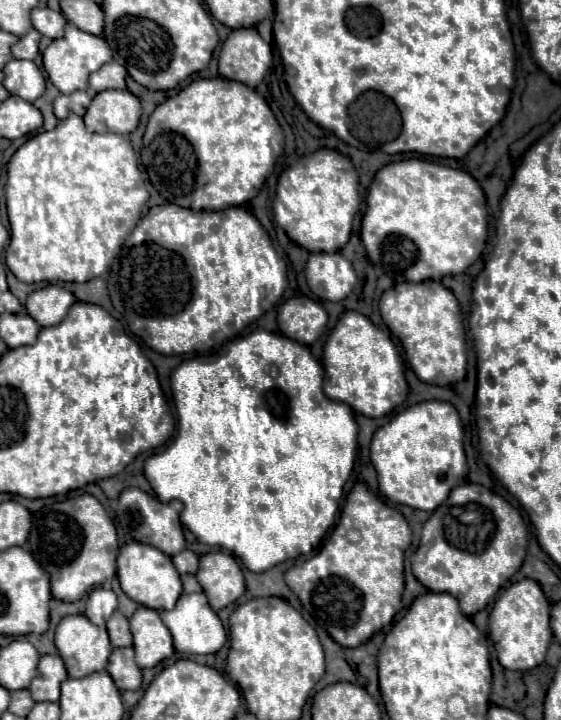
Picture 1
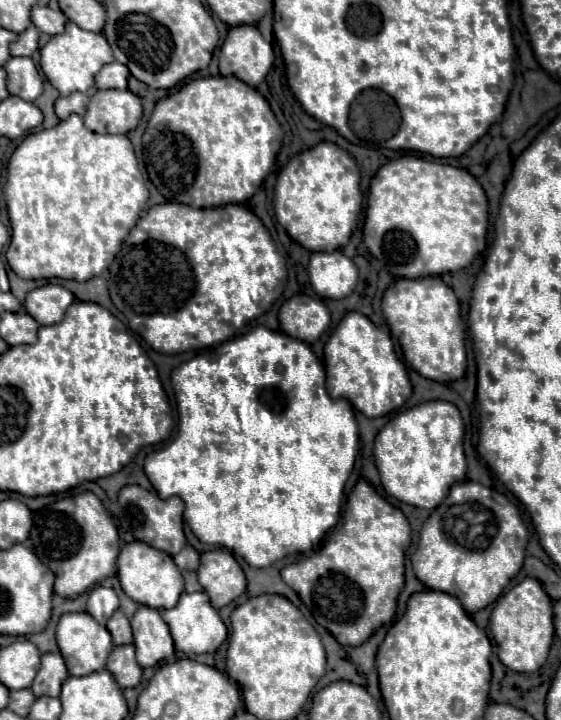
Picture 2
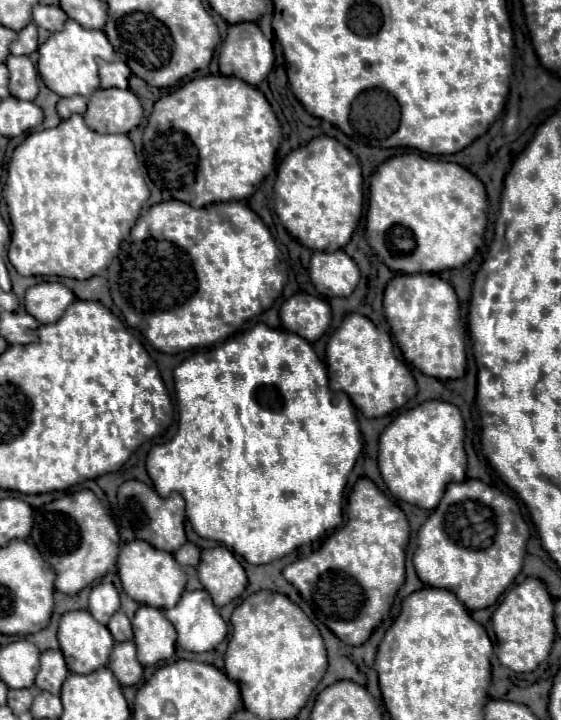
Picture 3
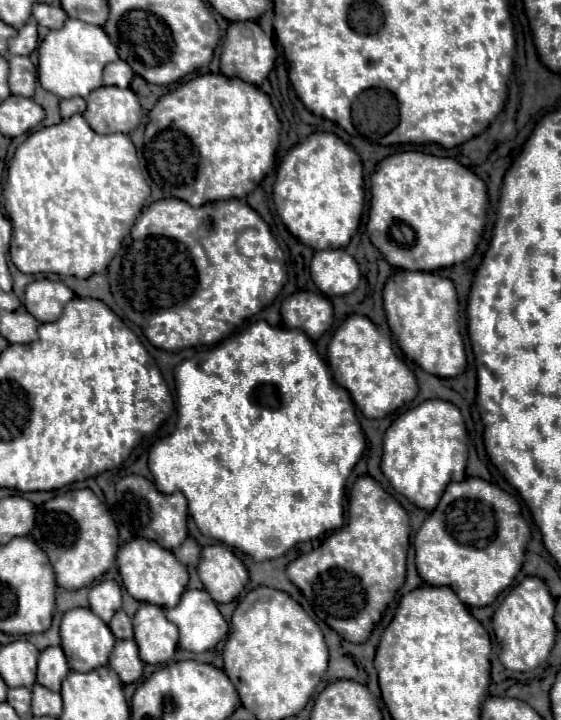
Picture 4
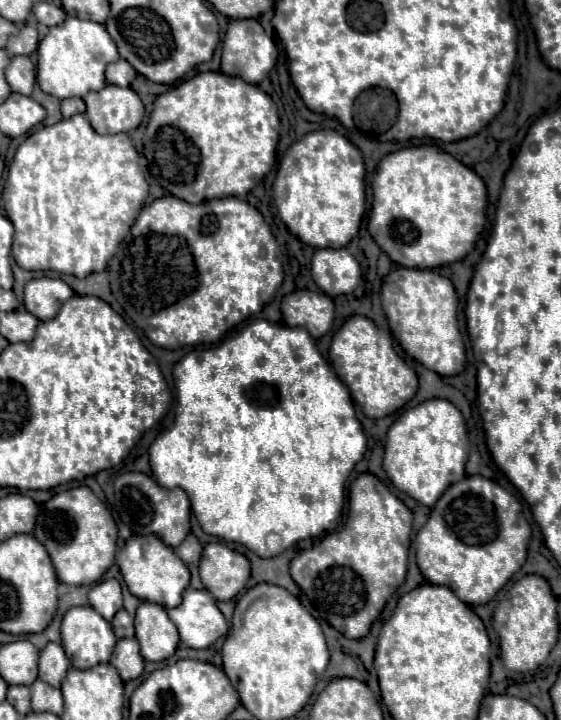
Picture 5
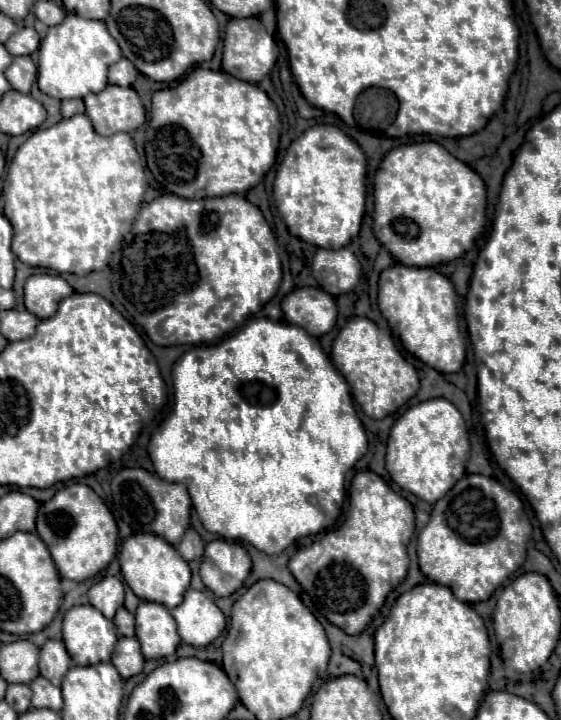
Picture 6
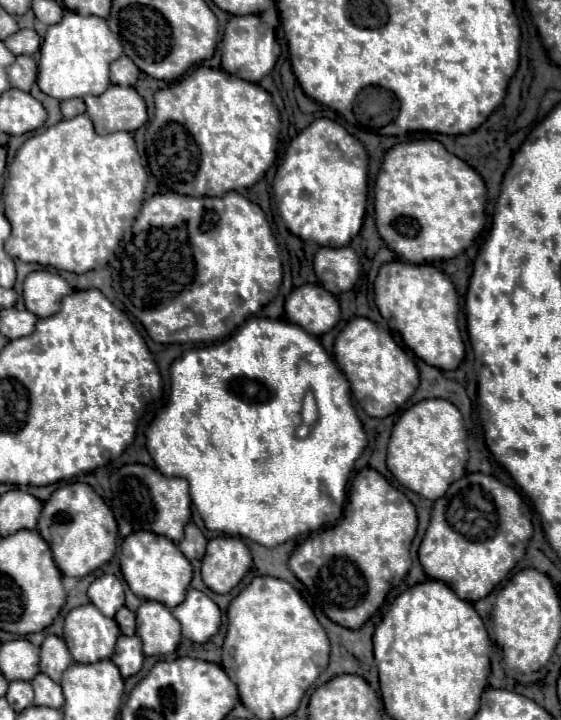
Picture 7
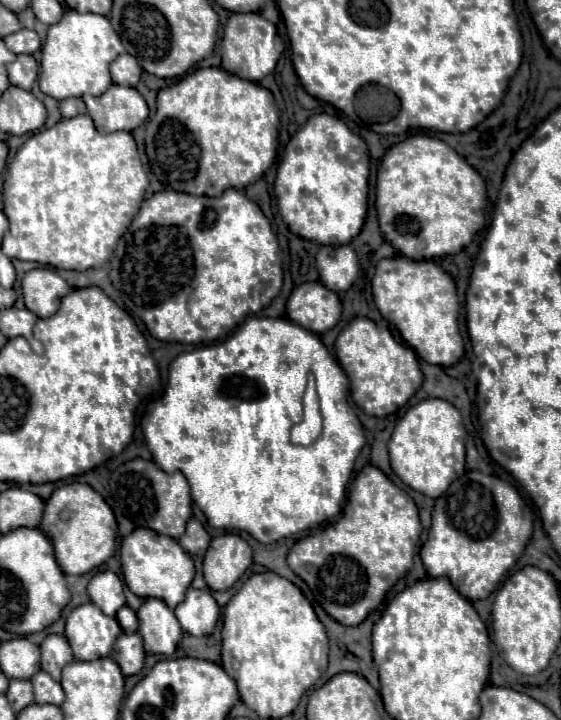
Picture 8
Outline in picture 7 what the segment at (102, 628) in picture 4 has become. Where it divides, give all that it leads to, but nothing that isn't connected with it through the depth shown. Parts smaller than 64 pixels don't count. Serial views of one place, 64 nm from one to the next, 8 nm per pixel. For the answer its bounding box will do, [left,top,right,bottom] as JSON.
[64,604,118,664]

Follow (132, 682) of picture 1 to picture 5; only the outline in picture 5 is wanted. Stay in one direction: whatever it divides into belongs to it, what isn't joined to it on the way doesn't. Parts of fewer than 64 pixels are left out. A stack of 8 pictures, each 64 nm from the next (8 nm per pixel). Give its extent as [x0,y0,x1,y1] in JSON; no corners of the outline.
[110,638,144,682]

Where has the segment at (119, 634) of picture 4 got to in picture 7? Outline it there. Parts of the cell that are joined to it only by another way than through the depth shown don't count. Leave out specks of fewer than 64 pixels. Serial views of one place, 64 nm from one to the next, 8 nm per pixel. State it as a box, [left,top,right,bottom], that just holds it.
[114,606,136,636]

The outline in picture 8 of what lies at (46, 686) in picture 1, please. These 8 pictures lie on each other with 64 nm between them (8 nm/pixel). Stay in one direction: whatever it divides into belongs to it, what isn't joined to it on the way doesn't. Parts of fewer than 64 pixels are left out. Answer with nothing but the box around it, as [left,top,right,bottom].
[40,634,74,682]

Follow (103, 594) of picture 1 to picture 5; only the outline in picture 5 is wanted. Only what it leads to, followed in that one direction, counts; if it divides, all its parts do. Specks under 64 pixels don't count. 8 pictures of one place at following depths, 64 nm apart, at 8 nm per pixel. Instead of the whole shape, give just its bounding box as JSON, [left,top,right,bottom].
[88,578,122,622]

